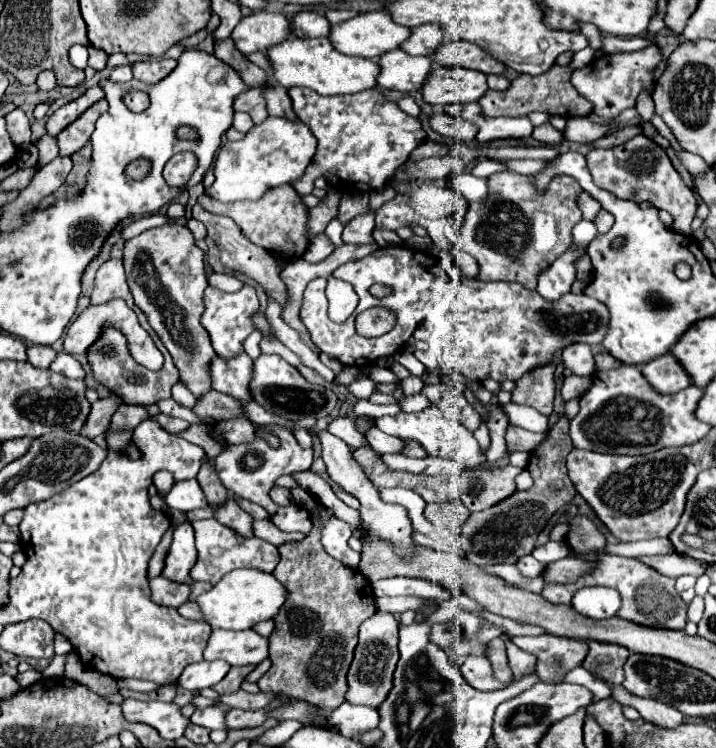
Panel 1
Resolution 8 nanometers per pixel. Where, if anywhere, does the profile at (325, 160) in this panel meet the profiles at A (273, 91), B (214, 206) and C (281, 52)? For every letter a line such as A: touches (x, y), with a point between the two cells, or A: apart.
A: touches (291, 103)
B: touches (296, 190)
C: touches (330, 94)

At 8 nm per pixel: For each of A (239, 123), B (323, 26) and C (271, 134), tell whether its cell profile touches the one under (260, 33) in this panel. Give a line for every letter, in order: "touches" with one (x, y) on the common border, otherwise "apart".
A: apart
B: touches (290, 28)
C: apart

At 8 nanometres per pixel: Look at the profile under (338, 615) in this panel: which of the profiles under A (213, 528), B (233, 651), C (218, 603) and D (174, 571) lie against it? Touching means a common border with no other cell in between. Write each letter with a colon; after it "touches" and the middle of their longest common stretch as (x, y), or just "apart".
A: touches (279, 559)
B: touches (268, 647)
C: touches (286, 596)
D: apart

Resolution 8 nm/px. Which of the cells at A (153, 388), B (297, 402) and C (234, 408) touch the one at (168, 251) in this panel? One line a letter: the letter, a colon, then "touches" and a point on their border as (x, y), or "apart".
A: touches (167, 352)
B: apart
C: touches (204, 394)

